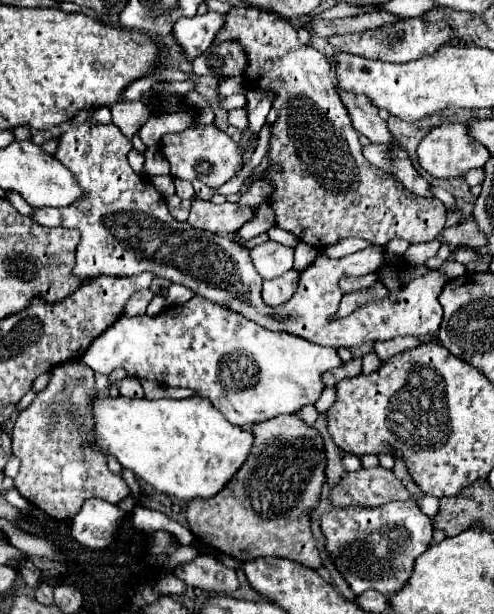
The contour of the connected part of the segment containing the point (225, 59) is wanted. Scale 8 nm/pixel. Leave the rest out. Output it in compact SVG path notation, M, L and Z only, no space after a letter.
M218 42L212 44L202 56L194 60L196 76L244 76L246 70L246 52L238 42Z

